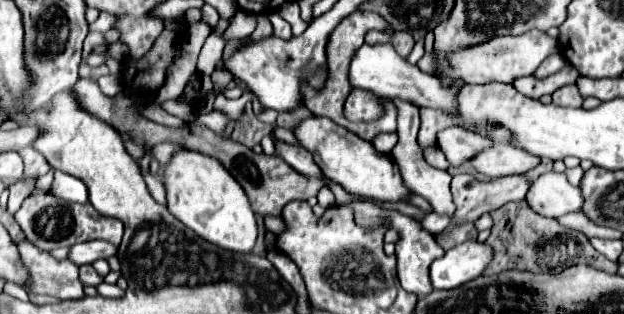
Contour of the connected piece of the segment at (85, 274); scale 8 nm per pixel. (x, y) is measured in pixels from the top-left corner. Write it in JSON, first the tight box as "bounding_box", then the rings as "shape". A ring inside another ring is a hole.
{"bounding_box":[79,264,103,286],"shape":[[[87,264],[87,266],[81,266],[81,268],[79,268],[79,278],[81,278],[83,286],[97,286],[97,284],[101,284],[101,282],[103,282],[103,278],[93,270],[93,266],[91,266],[91,264]]]}

